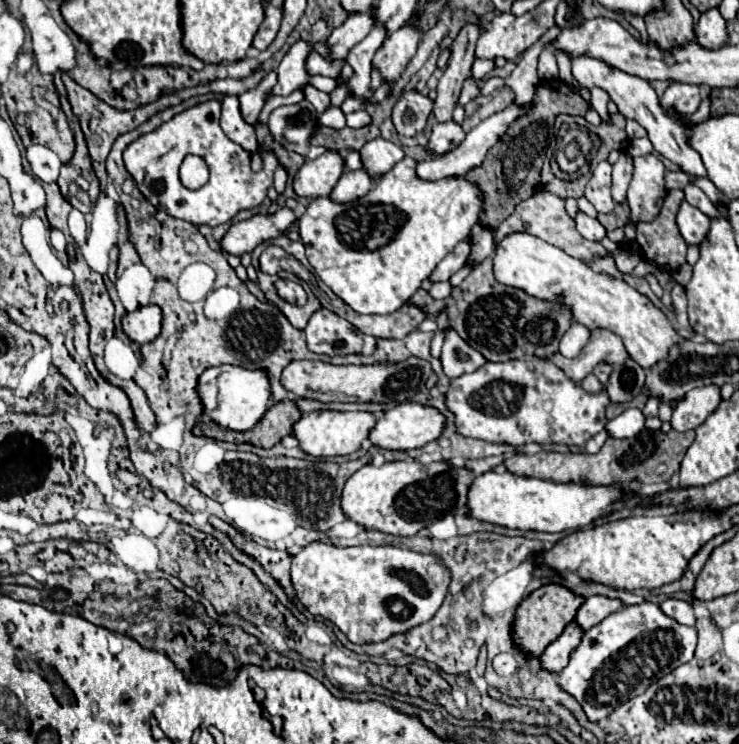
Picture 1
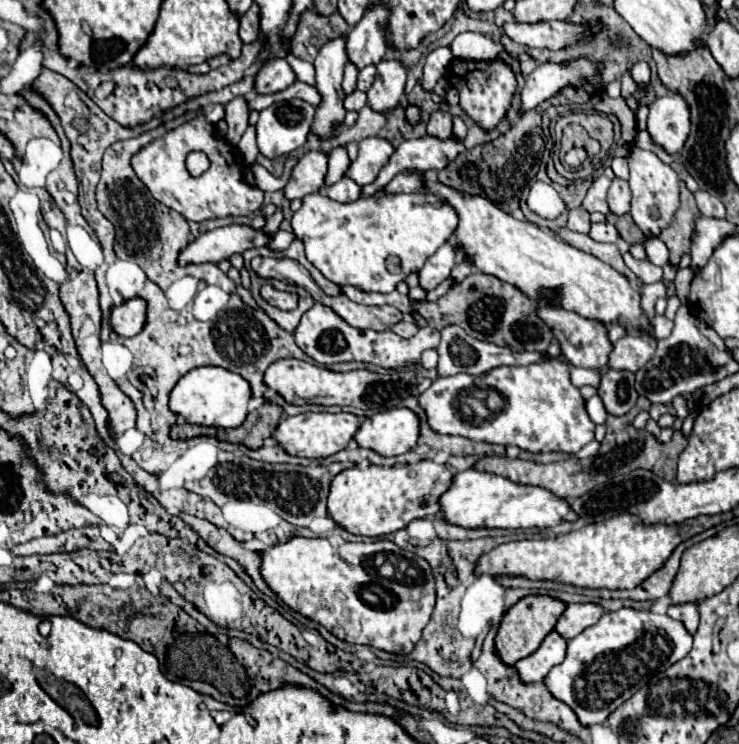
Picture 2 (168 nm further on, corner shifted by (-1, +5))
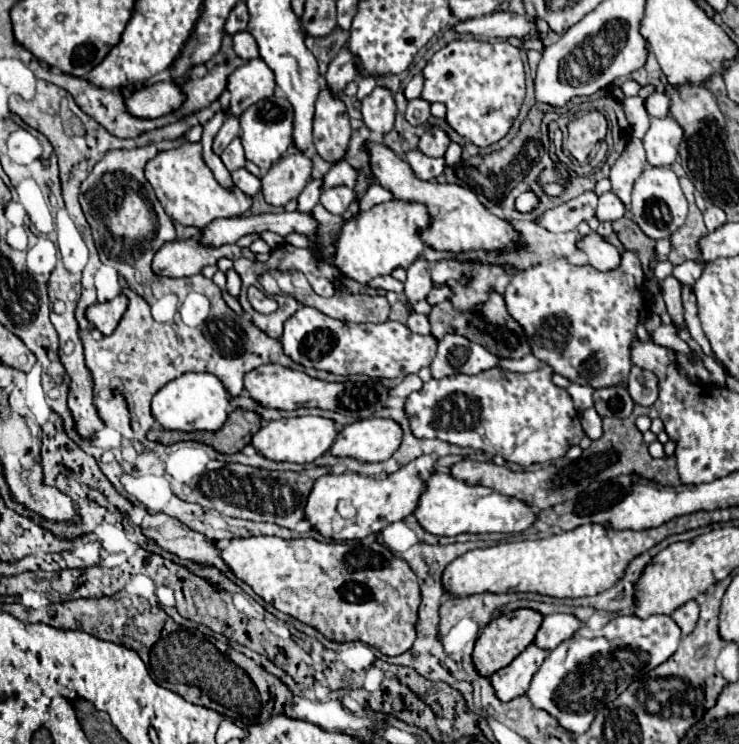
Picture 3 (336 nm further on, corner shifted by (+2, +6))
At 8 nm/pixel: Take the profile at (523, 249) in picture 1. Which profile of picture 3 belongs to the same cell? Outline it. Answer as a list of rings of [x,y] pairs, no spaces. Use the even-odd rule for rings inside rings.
[[[367,141],[365,151],[369,153],[369,167],[375,181],[387,191],[391,191],[395,201],[423,203],[427,207],[431,223],[427,229],[419,231],[419,237],[429,247],[461,253],[469,249],[509,249],[517,243],[517,231],[509,225],[509,221],[491,215],[469,189],[451,183],[441,185],[441,183],[417,179],[413,169],[407,165],[407,161],[403,161],[399,155],[395,155],[389,147],[381,143]]]

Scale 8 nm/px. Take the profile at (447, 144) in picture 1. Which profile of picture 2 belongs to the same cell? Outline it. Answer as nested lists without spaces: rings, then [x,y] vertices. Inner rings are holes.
[[[426,134],[416,140],[406,140],[396,148],[394,158],[390,158],[390,162],[386,164],[386,170],[382,170],[382,174],[378,176],[378,182],[364,186],[362,194],[364,196],[374,194],[374,190],[378,190],[378,186],[386,186],[402,170],[412,170],[412,168],[442,170],[448,162],[452,162],[464,150],[466,148],[464,148],[462,140],[456,140],[454,136],[442,140],[442,138]]]

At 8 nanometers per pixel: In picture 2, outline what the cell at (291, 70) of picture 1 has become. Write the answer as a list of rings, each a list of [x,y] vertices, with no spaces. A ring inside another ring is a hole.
[[[272,58],[262,64],[258,72],[258,82],[254,88],[258,94],[274,94],[292,86],[294,80],[296,80],[296,74],[292,66],[286,60]]]

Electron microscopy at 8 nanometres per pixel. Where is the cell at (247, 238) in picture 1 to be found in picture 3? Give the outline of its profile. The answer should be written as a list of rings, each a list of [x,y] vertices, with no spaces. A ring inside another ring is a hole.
[[[195,239],[187,241],[171,241],[165,243],[153,257],[151,269],[155,275],[163,277],[191,277],[201,273],[203,267],[215,265],[217,259],[255,259],[255,253],[249,249],[241,249],[237,245],[221,245],[217,249],[207,249],[205,245],[199,245]]]

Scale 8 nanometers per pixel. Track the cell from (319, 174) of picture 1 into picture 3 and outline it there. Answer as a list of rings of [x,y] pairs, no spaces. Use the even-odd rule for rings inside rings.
[[[293,153],[293,155],[287,155],[283,157],[279,163],[275,163],[263,177],[261,177],[261,191],[263,191],[263,197],[269,205],[275,205],[275,207],[283,207],[285,203],[289,203],[291,199],[297,199],[299,193],[303,191],[303,187],[307,185],[311,177],[311,159],[303,153]]]

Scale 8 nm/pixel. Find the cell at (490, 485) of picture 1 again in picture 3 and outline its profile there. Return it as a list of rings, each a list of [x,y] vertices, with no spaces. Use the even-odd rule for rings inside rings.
[[[433,473],[427,479],[413,515],[427,533],[439,537],[453,537],[459,533],[519,533],[535,521],[535,513],[531,507],[523,505],[523,501],[503,497],[487,487],[467,485],[453,479],[449,473]]]

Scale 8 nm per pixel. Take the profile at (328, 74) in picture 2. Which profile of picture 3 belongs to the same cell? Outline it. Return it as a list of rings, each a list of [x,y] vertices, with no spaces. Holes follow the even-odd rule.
[[[321,89],[315,103],[313,121],[313,141],[317,153],[327,163],[337,163],[345,157],[351,137],[351,125],[347,109],[341,99],[333,97],[327,89]]]

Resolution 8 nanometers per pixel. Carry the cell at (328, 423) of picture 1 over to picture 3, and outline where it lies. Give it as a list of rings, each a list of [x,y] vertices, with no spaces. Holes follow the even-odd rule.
[[[293,417],[265,423],[251,439],[251,445],[271,461],[289,461],[289,463],[311,463],[323,453],[329,451],[337,437],[335,423],[323,417]]]

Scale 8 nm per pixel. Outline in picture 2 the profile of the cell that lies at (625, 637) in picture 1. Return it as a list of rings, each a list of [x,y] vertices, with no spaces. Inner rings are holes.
[[[620,608],[616,612],[604,612],[598,624],[586,628],[576,638],[568,640],[566,660],[554,666],[544,684],[554,694],[554,698],[566,702],[584,726],[602,724],[610,712],[622,706],[638,688],[646,686],[652,676],[668,670],[672,664],[682,660],[692,650],[692,634],[682,626],[682,622],[672,620],[668,614],[654,614],[652,610],[634,610],[634,608]]]

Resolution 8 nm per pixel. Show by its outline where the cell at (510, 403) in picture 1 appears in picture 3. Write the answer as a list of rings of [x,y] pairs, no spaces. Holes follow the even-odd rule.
[[[543,365],[533,373],[511,373],[497,367],[487,369],[479,375],[449,375],[443,379],[431,379],[419,391],[409,395],[405,403],[405,415],[409,417],[411,433],[419,439],[441,439],[459,447],[481,449],[489,455],[501,455],[505,461],[513,461],[521,467],[533,463],[545,463],[559,459],[567,453],[569,447],[579,445],[585,437],[579,421],[579,413],[573,407],[573,401],[565,389],[559,389],[551,381],[553,369]]]

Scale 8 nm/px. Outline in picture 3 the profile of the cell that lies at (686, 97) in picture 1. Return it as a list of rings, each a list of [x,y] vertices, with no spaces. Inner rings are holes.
[[[651,117],[651,127],[643,137],[649,165],[669,167],[677,159],[677,149],[681,139],[683,139],[683,129],[679,129],[673,117],[667,119]]]

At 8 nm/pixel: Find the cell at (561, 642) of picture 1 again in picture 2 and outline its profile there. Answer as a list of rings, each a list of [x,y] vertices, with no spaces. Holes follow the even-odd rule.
[[[550,632],[534,654],[530,654],[514,664],[522,682],[542,682],[554,666],[564,662],[566,644],[568,644],[568,640],[564,636],[560,636],[558,632]]]

